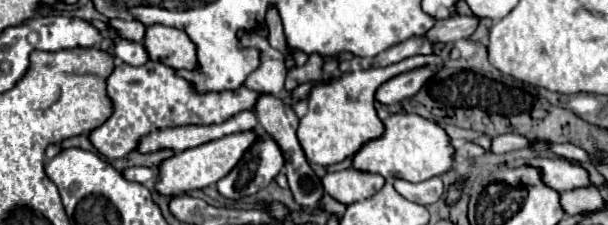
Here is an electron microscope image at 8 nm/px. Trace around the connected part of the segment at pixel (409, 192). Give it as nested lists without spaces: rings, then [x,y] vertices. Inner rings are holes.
[[[430,177],[420,183],[410,183],[404,179],[394,179],[394,189],[406,197],[408,201],[420,203],[420,205],[430,205],[436,203],[444,195],[444,185],[440,177]]]

